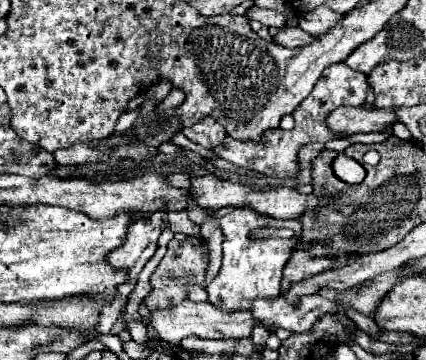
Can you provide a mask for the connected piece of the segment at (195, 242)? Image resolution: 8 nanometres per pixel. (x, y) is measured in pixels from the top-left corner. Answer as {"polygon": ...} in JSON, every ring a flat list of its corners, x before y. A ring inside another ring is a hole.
{"polygon":[[186,237,180,243,178,239,172,239,168,243,168,251,164,259,150,277,152,291,144,297,142,305,148,305,150,309,158,309,158,305,176,305,188,299,188,287,206,283,206,269,208,269,208,241,204,237]]}

